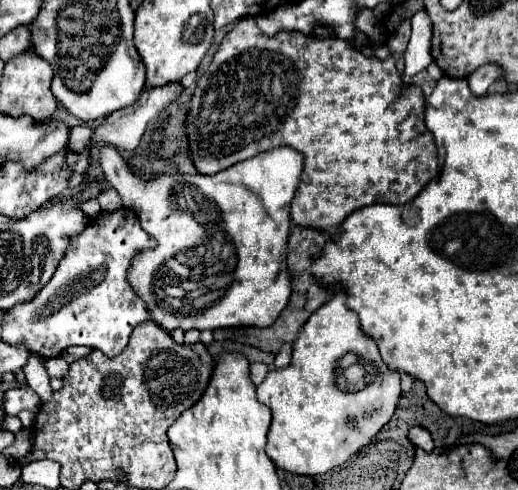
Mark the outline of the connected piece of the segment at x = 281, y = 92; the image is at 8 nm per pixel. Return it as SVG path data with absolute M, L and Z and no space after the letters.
M244 17L238 21L238 25L222 39L218 45L216 55L212 57L212 63L202 73L202 77L196 81L196 91L190 99L188 115L186 115L186 137L188 137L188 149L190 159L196 165L196 171L202 175L214 175L228 167L232 167L238 161L244 161L256 153L274 149L274 147L294 147L304 155L304 169L300 177L300 185L296 189L296 195L290 205L290 219L308 229L328 229L334 225L340 225L352 211L364 205L372 203L390 203L390 205L404 205L412 201L436 175L438 175L438 155L432 133L426 129L424 123L424 97L420 87L410 87L410 93L402 93L402 77L396 71L394 59L388 57L386 61L380 61L376 57L366 57L358 49L354 49L348 41L340 37L314 37L304 35L300 31L280 31L274 37L264 35L256 21L252 17Z

